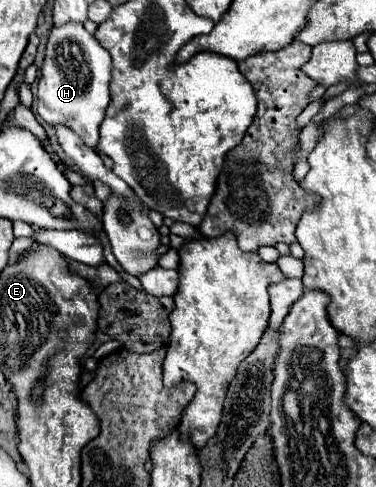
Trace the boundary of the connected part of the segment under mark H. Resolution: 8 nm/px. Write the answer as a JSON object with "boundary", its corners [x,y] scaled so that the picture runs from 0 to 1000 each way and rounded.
{"boundary":[[[186,45],[165,57],[138,57],[122,119],[106,140],[112,160],[101,168],[101,238],[133,259],[191,263],[239,304],[255,304],[266,283],[266,251],[293,209],[293,111],[255,86],[255,78],[223,62],[218,49]]]}

